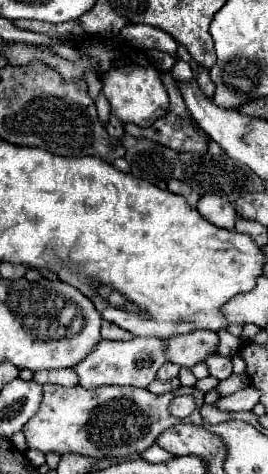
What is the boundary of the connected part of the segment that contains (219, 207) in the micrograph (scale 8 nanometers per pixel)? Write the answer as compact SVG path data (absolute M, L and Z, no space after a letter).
M217 194L203 196L197 204L197 210L201 212L201 216L205 220L213 222L219 228L227 228L227 230L235 228L235 220L237 220L235 208L225 198L221 198Z

